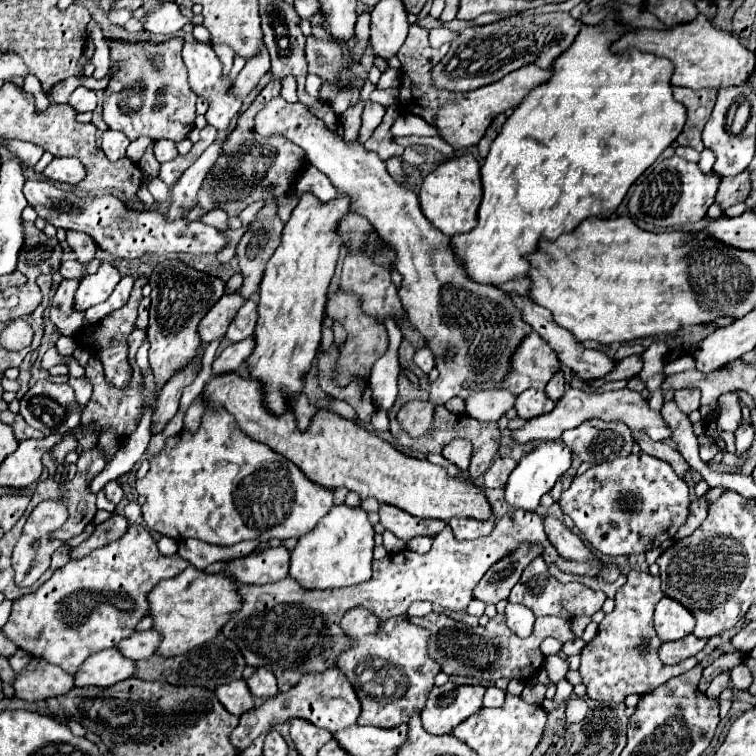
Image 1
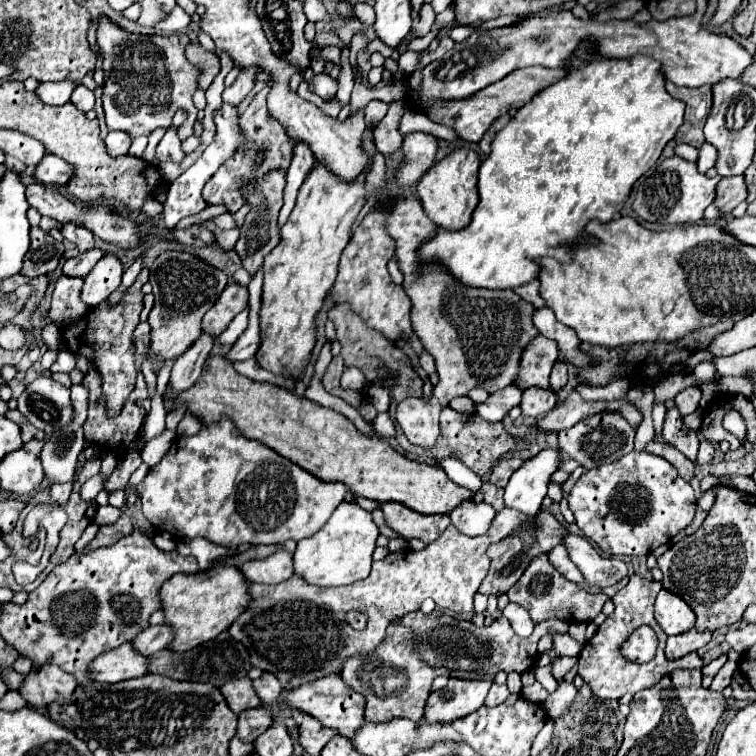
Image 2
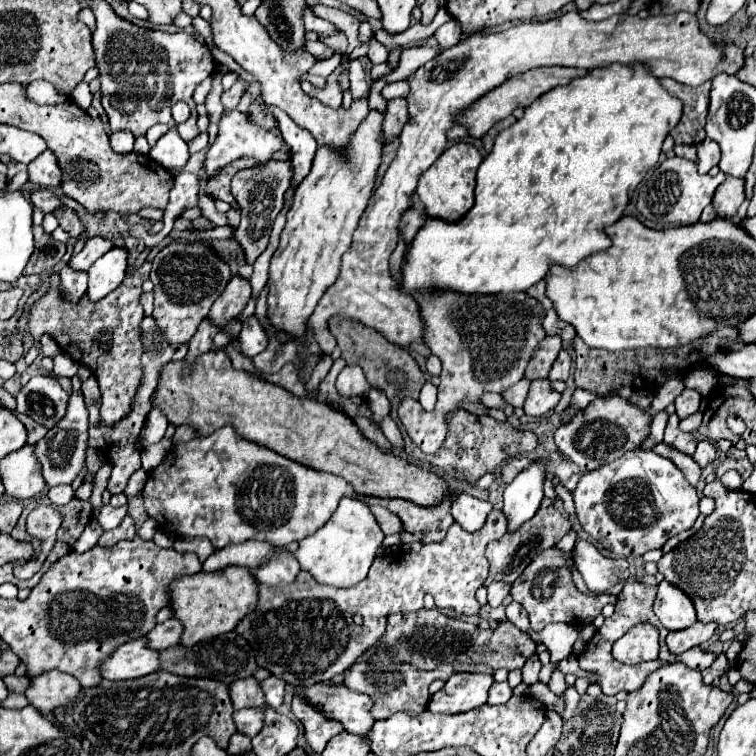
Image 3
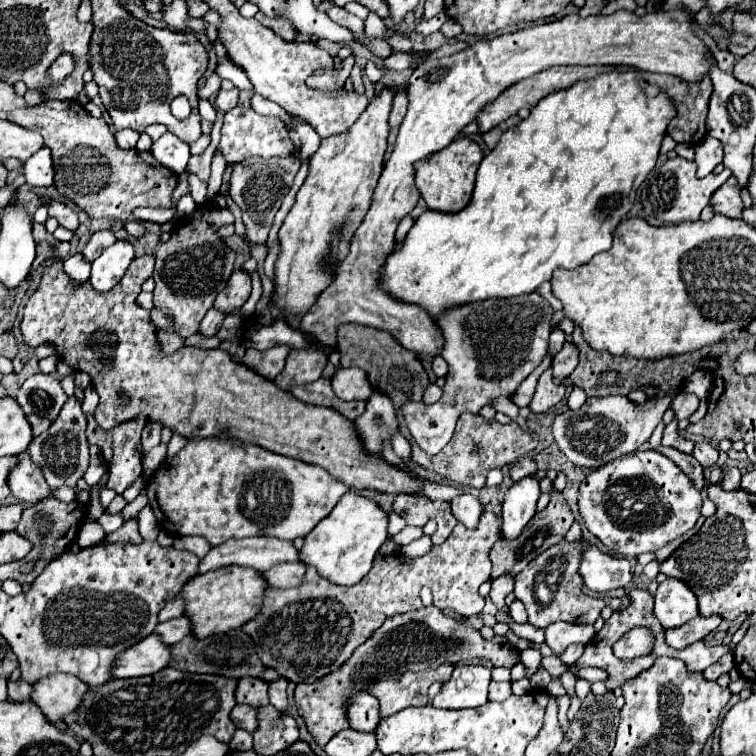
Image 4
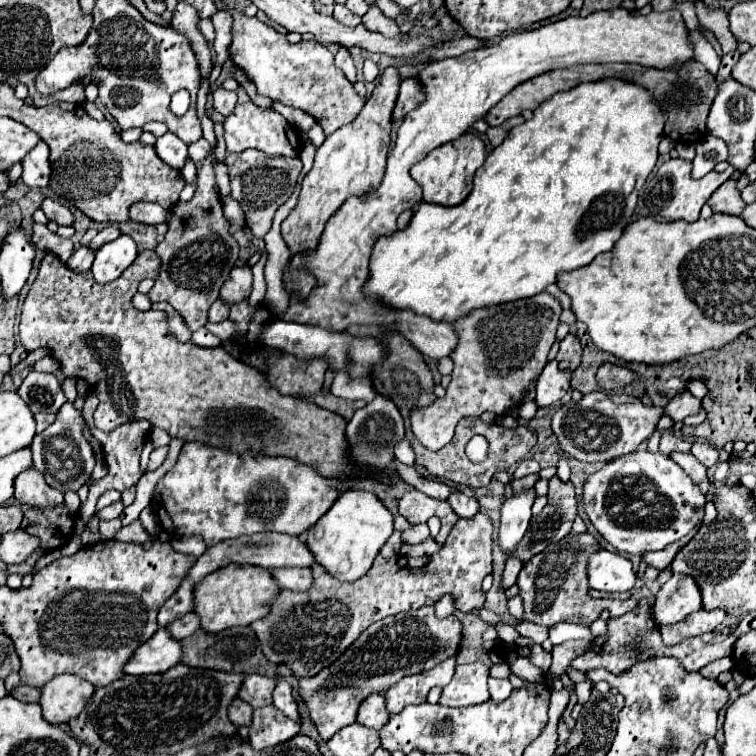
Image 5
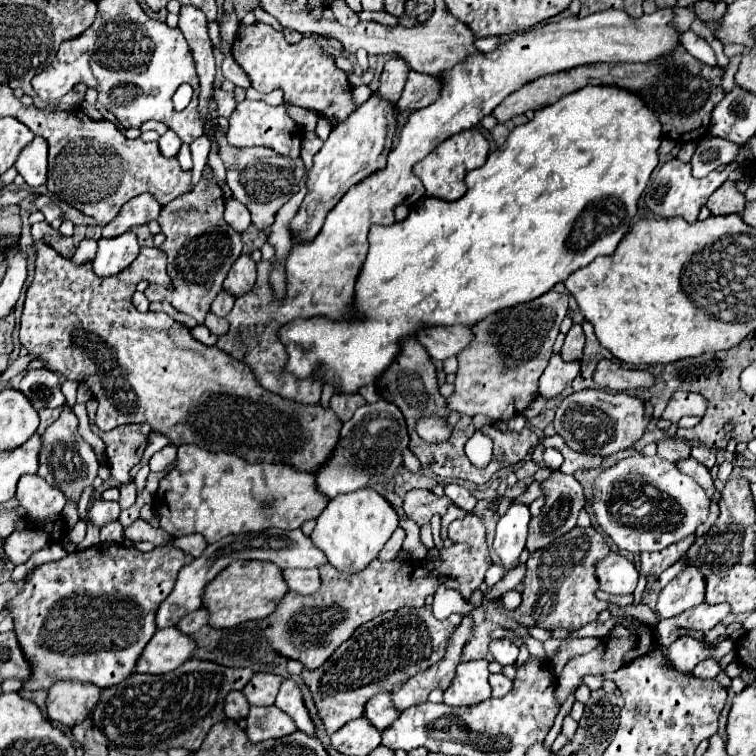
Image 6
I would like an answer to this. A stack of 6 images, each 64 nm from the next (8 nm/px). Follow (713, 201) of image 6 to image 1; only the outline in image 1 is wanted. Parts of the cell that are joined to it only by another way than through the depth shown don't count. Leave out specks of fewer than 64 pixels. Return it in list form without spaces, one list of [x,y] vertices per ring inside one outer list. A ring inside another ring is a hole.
[[[742,172],[738,176],[732,178],[722,178],[718,194],[716,194],[716,202],[726,210],[728,206],[736,204],[736,202],[744,202],[750,194],[750,172]]]

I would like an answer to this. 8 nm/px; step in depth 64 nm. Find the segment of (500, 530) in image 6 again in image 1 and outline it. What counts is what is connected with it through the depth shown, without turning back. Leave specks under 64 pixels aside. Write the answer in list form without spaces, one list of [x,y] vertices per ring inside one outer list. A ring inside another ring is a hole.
[[[548,440],[524,454],[518,462],[518,466],[512,470],[508,484],[506,484],[506,502],[514,508],[522,508],[528,512],[534,512],[540,504],[542,494],[550,492],[550,488],[562,478],[562,474],[570,468],[572,464],[572,450],[562,442],[562,440]]]

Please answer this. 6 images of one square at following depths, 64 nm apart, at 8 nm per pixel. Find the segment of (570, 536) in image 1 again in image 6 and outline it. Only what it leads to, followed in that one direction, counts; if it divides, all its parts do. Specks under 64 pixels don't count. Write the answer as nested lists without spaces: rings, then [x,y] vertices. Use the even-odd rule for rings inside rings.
[[[616,552],[608,554],[598,562],[596,574],[598,574],[598,586],[602,592],[624,596],[634,592],[638,584],[638,570],[634,568],[634,564]]]

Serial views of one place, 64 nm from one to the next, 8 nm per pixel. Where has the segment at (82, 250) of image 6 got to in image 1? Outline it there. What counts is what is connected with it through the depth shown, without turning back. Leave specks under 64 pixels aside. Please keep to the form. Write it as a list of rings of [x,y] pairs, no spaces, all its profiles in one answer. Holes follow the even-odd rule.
[[[62,280],[50,306],[50,320],[56,324],[56,328],[66,334],[73,336],[82,329],[82,314],[72,310],[72,296],[78,290],[78,280]]]

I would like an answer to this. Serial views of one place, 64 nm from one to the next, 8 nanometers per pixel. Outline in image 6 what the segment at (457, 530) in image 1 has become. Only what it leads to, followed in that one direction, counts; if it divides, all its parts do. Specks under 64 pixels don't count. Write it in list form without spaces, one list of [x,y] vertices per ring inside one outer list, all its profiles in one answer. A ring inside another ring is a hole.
[[[448,484],[446,486],[446,496],[462,510],[466,512],[472,512],[474,506],[476,506],[476,498],[464,488],[464,486],[458,486],[458,484]]]

